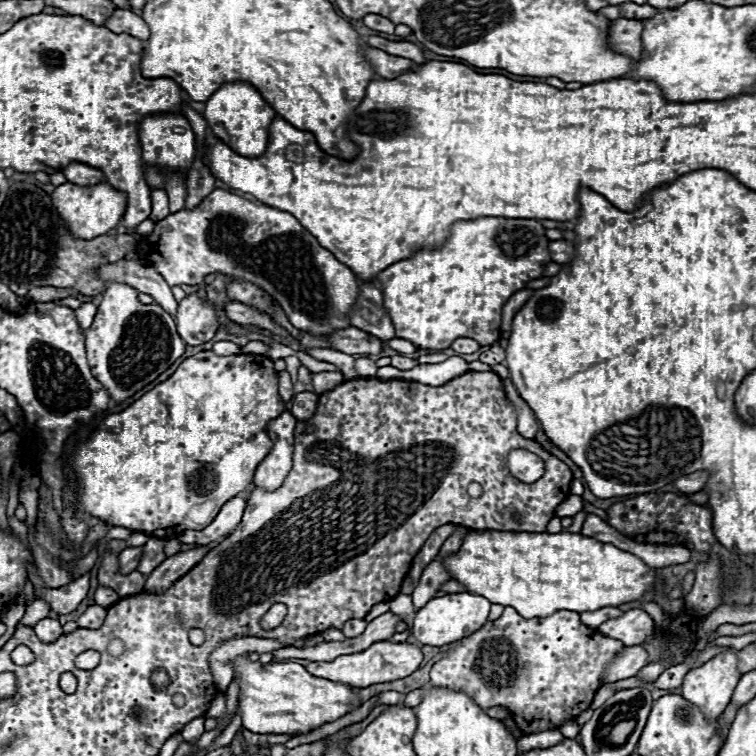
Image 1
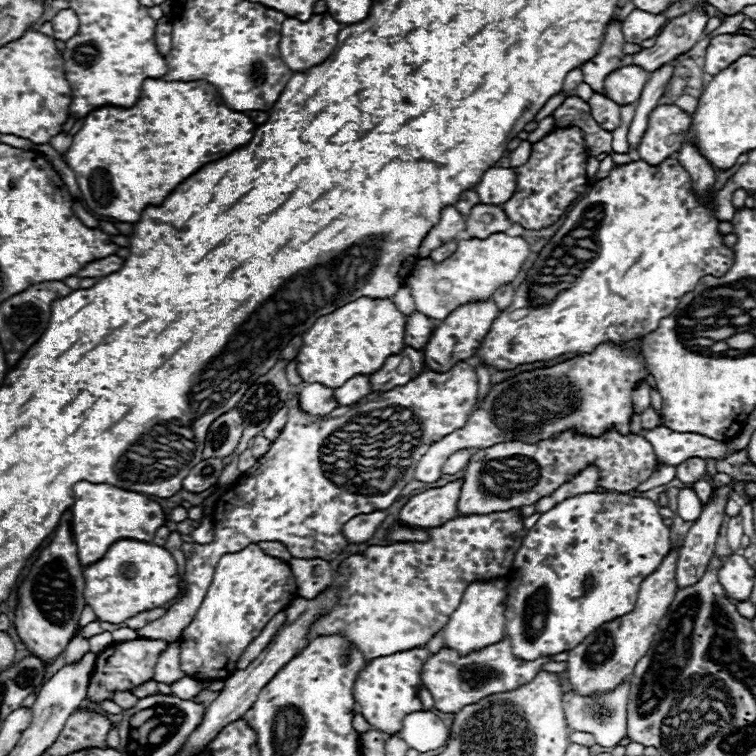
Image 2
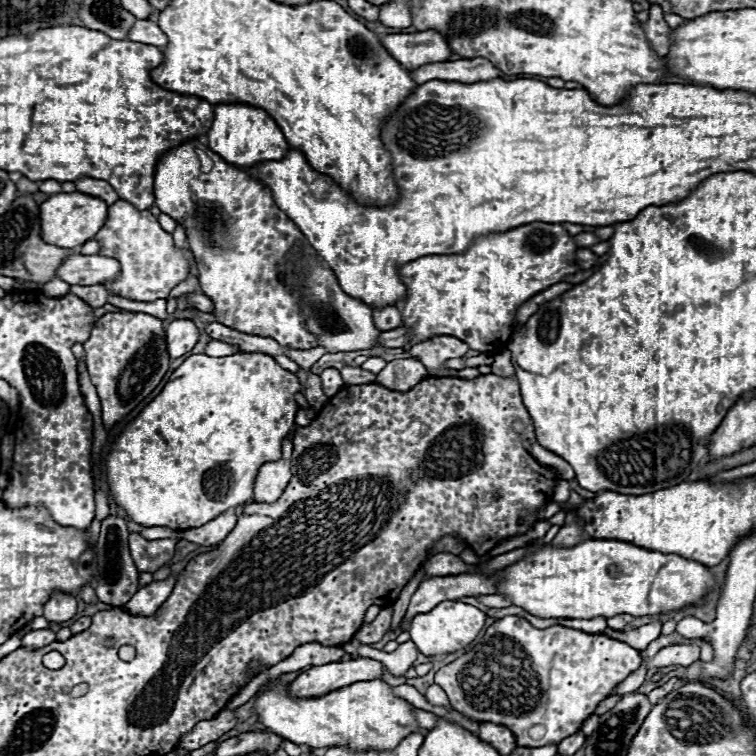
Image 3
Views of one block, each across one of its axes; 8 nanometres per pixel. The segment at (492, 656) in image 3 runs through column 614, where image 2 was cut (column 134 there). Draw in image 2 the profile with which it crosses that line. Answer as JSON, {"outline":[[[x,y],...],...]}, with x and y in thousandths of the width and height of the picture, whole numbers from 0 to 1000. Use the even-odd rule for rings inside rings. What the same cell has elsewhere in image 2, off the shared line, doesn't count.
{"outline":[[[180,844],[172,849],[153,849],[153,852],[143,854],[127,870],[127,889],[119,897],[116,923],[122,929],[135,929],[135,926],[143,926],[151,913],[175,913],[175,910],[201,899],[206,873],[209,873],[212,862],[220,860],[220,854],[222,852],[217,847],[193,847],[193,844]]]}

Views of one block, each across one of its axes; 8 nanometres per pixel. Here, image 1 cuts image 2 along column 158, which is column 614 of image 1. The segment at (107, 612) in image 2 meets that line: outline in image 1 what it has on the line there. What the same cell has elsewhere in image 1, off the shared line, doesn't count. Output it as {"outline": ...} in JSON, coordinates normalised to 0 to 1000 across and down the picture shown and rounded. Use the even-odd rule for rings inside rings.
{"outline":[[[624,701],[611,725],[585,738],[585,746],[619,783],[640,788],[651,799],[677,802],[693,817],[728,815],[735,807],[783,810],[799,802],[820,802],[844,794],[876,767],[839,733],[759,704],[667,706]]]}

